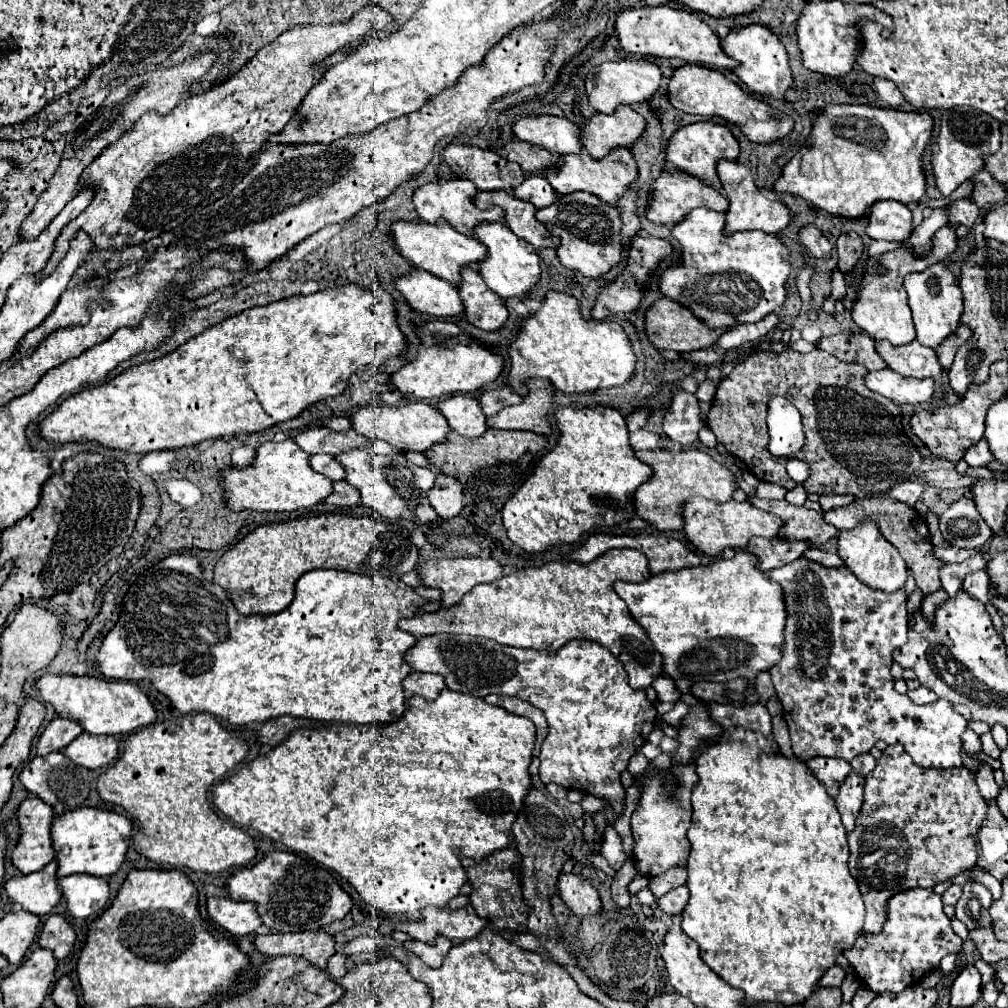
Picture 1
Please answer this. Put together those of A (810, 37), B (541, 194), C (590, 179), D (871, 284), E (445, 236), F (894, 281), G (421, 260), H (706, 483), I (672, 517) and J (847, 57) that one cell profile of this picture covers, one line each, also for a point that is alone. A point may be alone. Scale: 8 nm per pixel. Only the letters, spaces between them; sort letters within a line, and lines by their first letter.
A J
B
C
D F
E G
H I

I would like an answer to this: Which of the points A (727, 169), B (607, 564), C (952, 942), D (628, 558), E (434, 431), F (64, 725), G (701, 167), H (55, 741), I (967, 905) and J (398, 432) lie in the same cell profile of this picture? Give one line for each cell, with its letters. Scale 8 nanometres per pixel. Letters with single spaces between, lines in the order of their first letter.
A
B D
C
E J
F H
G
I

